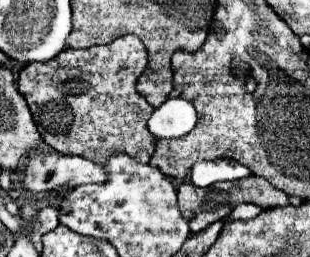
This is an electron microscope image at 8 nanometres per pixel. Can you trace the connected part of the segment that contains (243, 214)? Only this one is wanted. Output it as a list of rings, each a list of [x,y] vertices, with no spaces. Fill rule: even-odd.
[[[239,204],[239,206],[233,210],[233,214],[229,214],[229,216],[225,218],[225,222],[231,222],[231,220],[249,220],[249,218],[257,216],[259,212],[261,212],[261,208],[255,206],[255,204]]]

